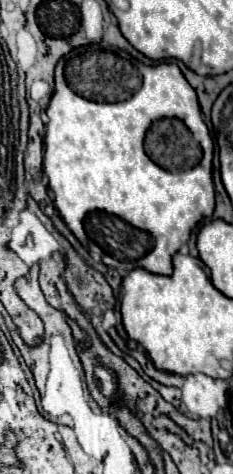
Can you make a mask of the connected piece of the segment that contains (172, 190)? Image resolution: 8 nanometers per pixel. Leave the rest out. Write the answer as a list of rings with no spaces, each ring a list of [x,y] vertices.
[[[88,44],[88,46],[74,48],[56,64],[54,92],[52,92],[52,98],[48,102],[46,116],[48,116],[48,122],[46,122],[46,136],[44,136],[44,164],[42,164],[42,168],[44,168],[44,174],[48,178],[48,188],[54,192],[54,206],[56,206],[58,214],[62,216],[62,220],[66,222],[66,226],[70,228],[70,232],[80,240],[80,244],[84,248],[88,248],[90,254],[96,254],[100,258],[100,262],[106,264],[108,268],[130,272],[138,266],[138,268],[144,268],[152,274],[170,276],[172,274],[172,262],[170,262],[172,256],[178,252],[178,248],[182,244],[188,242],[188,238],[192,234],[190,230],[200,220],[204,220],[208,214],[212,216],[212,212],[214,212],[214,182],[212,180],[214,140],[210,138],[210,132],[202,120],[196,92],[186,82],[180,68],[176,64],[148,66],[148,64],[142,64],[134,58],[122,58],[120,54],[116,54],[114,48],[110,48],[106,44]]]

